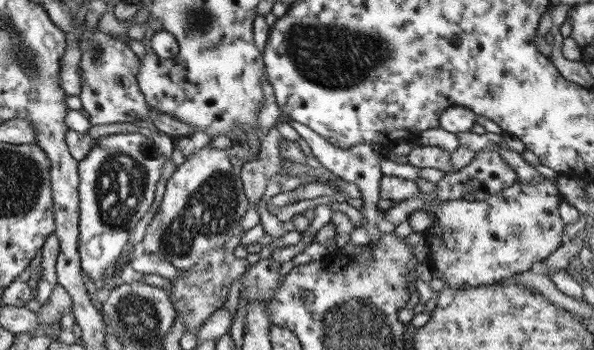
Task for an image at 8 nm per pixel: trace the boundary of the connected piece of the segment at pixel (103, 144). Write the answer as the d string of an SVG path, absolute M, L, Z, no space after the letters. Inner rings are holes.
M117 133L97 139L85 159L78 162L78 240L77 251L80 269L85 278L99 285L101 276L107 268L114 265L124 245L135 227L135 224L149 210L154 198L157 180L162 172L164 157L155 147L152 139L136 133Z

